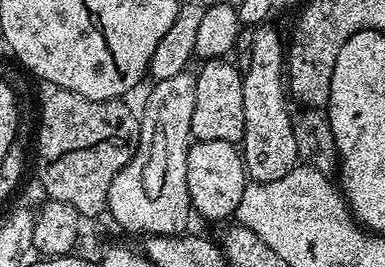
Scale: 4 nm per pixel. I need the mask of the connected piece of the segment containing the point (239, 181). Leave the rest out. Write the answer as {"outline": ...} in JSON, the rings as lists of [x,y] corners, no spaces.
{"outline":[[[224,140],[191,141],[188,152],[188,196],[197,217],[199,214],[210,222],[223,221],[222,223],[233,219],[238,213],[240,196],[244,196],[247,184],[246,164],[235,143]]]}

